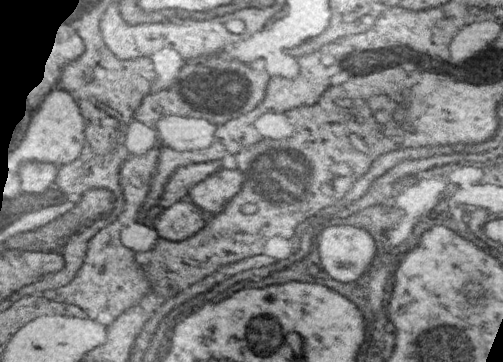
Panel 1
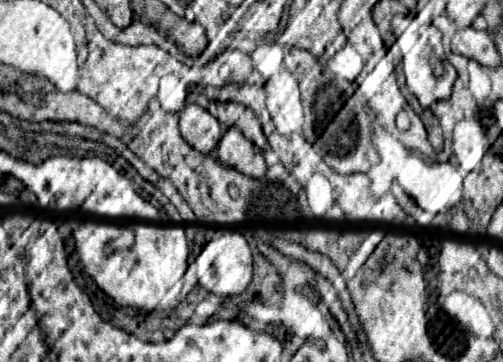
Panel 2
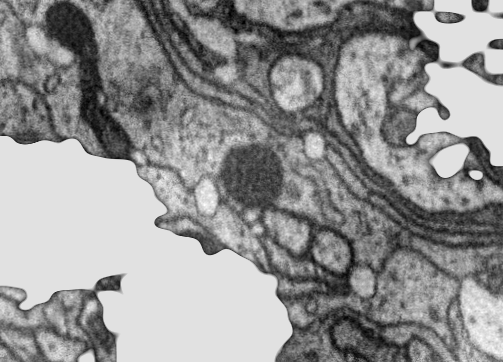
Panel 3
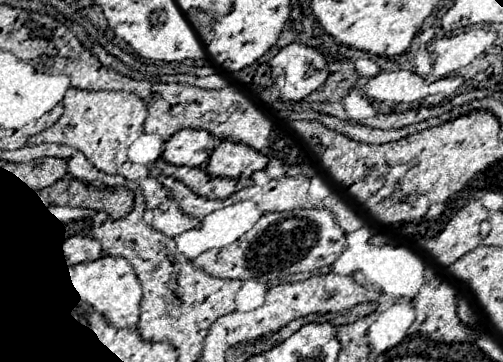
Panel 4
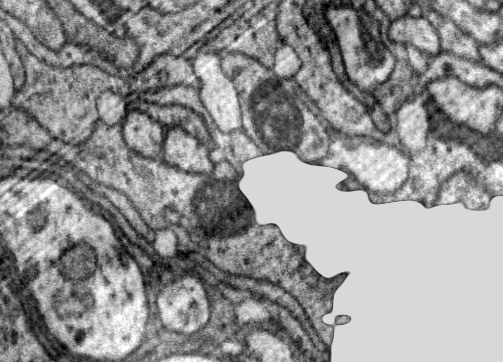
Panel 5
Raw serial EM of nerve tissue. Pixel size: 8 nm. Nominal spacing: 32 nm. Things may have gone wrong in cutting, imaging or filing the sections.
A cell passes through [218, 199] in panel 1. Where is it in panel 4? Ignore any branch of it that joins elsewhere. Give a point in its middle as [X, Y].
[230, 158]

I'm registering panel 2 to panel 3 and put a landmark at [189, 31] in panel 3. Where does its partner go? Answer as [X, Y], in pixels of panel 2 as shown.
[328, 323]

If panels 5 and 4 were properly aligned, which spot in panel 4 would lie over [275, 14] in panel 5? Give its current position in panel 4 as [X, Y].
[210, 327]

